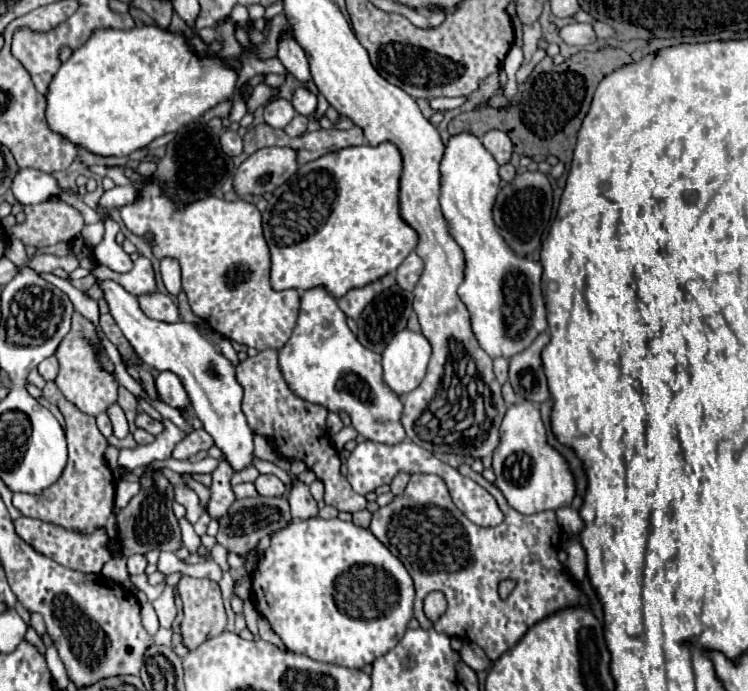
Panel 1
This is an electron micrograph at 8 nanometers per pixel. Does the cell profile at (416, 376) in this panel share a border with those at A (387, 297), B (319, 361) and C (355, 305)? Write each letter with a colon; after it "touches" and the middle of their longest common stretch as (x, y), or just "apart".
A: touches (392, 338)
B: touches (383, 379)
C: apart

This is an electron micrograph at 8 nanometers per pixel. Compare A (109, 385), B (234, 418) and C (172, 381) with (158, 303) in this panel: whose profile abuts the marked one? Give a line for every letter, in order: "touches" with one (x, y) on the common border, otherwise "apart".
A: apart
B: touches (153, 318)
C: apart

